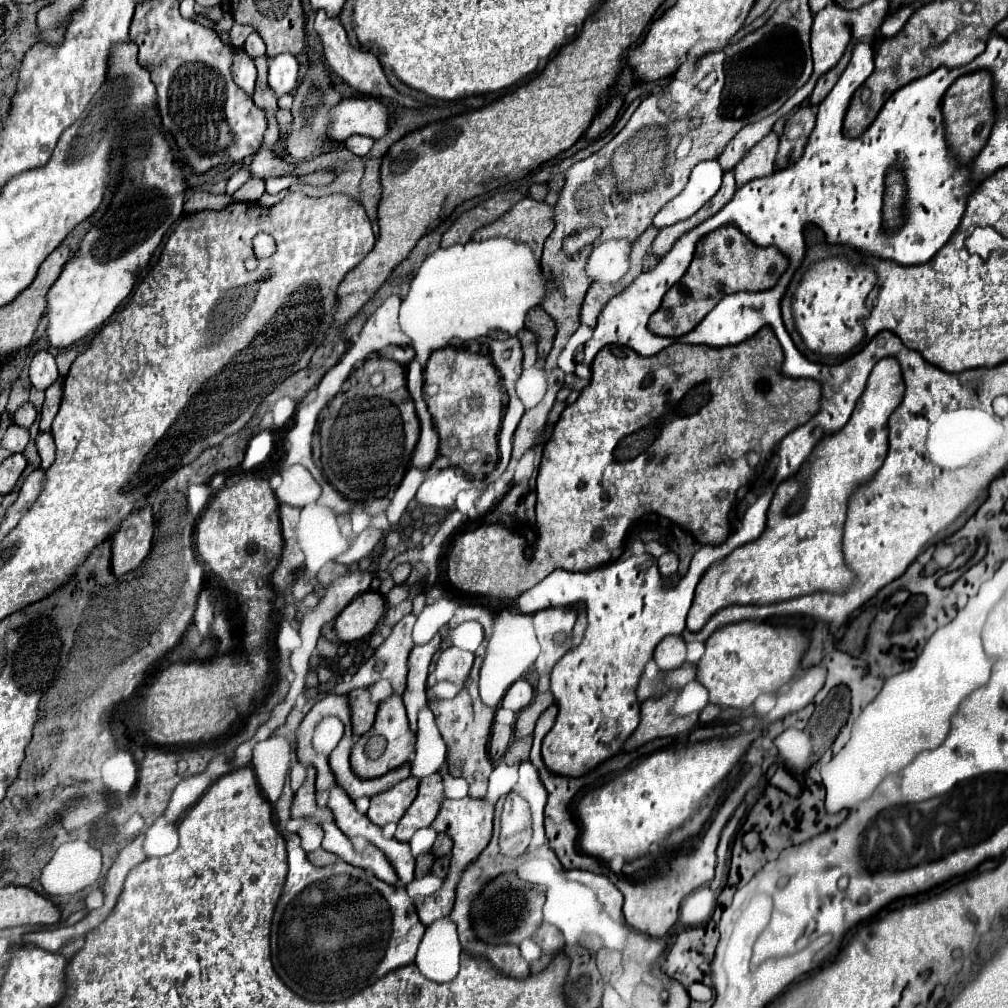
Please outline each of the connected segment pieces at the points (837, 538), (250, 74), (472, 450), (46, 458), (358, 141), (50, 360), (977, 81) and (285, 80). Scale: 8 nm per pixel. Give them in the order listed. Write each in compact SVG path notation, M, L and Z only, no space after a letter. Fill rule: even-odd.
M895 357L881 359L873 367L867 387L863 395L859 397L847 425L831 435L823 435L819 443L815 445L813 453L799 467L797 475L789 477L777 487L771 507L767 511L767 527L761 533L761 537L731 551L725 559L713 563L707 569L707 573L701 577L695 589L693 605L687 615L689 631L699 631L715 611L727 605L735 605L735 603L769 605L769 603L779 603L779 601L787 601L787 599L817 593L817 591L839 593L851 585L853 573L845 567L845 559L843 559L843 523L847 515L847 503L851 493L863 481L869 481L873 473L883 465L887 457L887 435L889 435L887 421L889 421L889 415L903 401L903 393L905 393L905 383L903 383L899 361Z
M231 47L231 49L235 53L235 57L233 57L233 79L241 89L245 89L249 95L253 95L255 79L257 79L255 63L245 51L241 51L237 47Z
M455 347L433 351L425 367L423 399L439 433L439 455L447 457L453 467L461 467L467 475L489 475L499 459L497 433L503 411L481 411L481 403L485 403L485 391L489 391L489 379L499 379L489 357ZM451 435L459 437L457 449L447 447L447 439Z
M49 431L47 433L39 433L37 439L35 439L35 447L37 447L39 457L41 457L41 467L43 469L49 469L51 463L53 463L53 455L55 455L53 435Z
M353 135L353 137L349 137L347 141L345 141L345 145L347 145L347 149L351 151L351 153L355 153L355 155L367 155L369 153L369 149L371 149L371 145L373 145L373 137L363 137L363 135Z
M39 351L33 357L29 365L29 379L31 379L31 385L39 391L49 389L59 379L55 357L49 351Z
M973 71L959 77L943 97L943 119L947 129L947 143L961 163L969 163L985 147L991 127L995 123L993 77L989 71Z
M281 53L269 61L269 85L273 91L277 91L277 97L295 91L297 73L299 61L291 53Z

